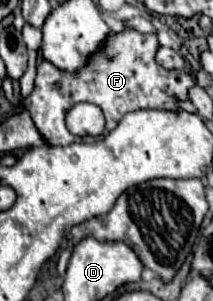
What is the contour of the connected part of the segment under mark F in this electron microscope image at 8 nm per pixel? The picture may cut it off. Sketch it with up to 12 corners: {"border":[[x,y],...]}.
{"border":[[110,33],[76,73],[38,63],[24,107],[52,147],[96,103],[108,135],[128,111],[176,109],[196,79],[156,65],[156,33]]}

